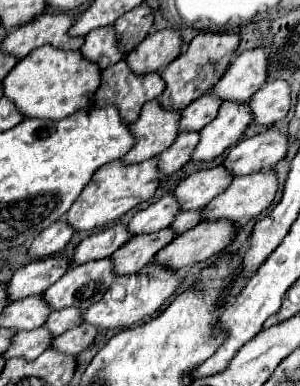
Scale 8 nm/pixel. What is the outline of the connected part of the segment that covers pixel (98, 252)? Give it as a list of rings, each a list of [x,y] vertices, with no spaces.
[[[125,223],[109,227],[109,229],[99,231],[99,233],[93,233],[75,247],[75,253],[71,257],[71,267],[73,265],[83,265],[87,261],[105,259],[111,253],[115,253],[119,249],[119,245],[127,243],[129,239],[131,239],[131,233],[127,231]]]

